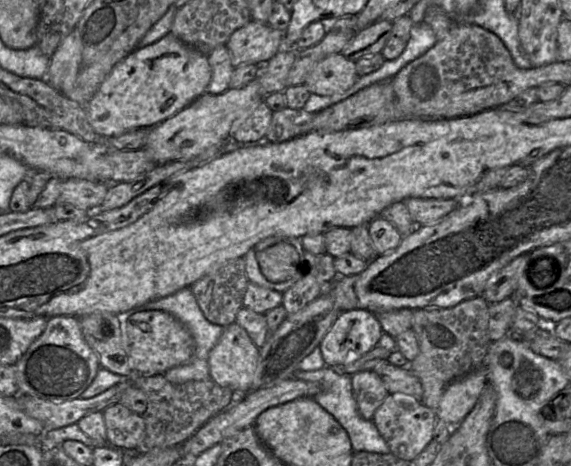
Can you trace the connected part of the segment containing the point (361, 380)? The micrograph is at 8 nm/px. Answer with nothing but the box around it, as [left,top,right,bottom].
[351,371,389,420]

